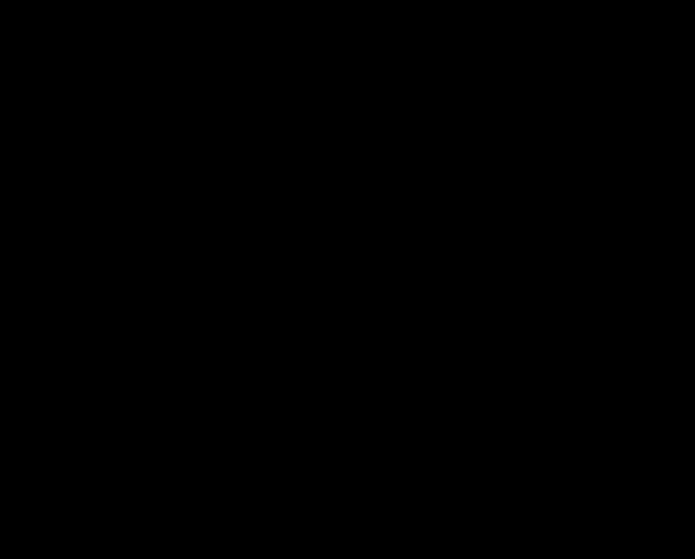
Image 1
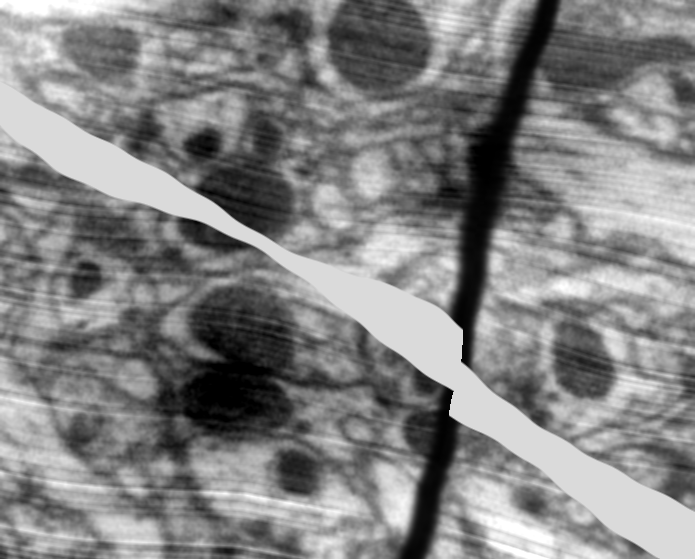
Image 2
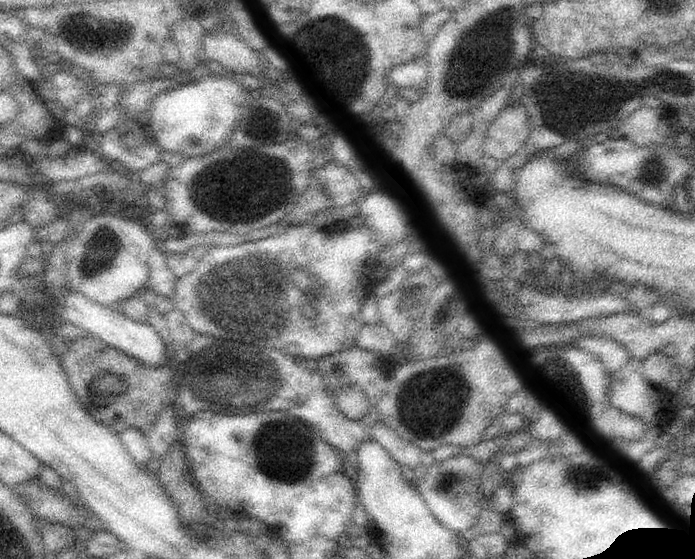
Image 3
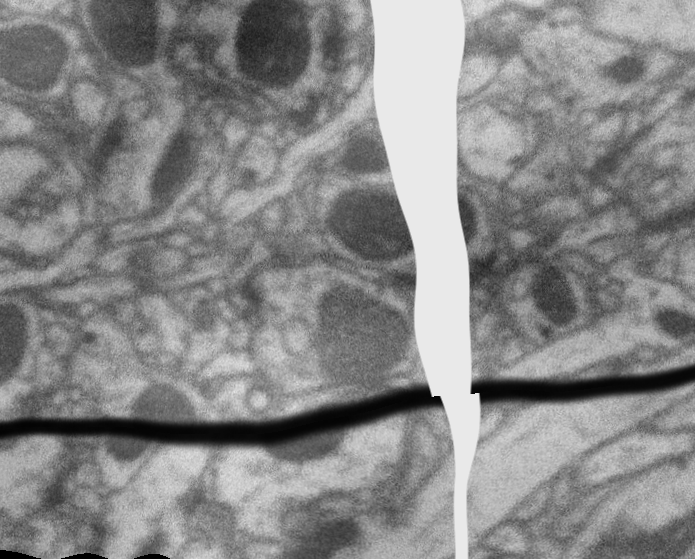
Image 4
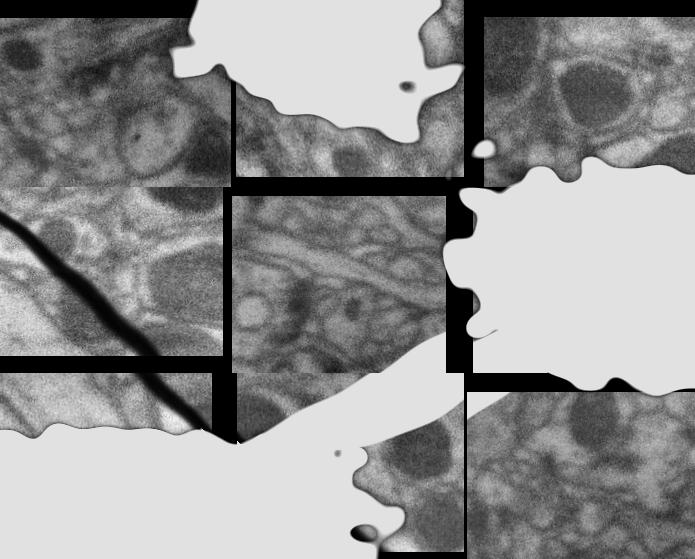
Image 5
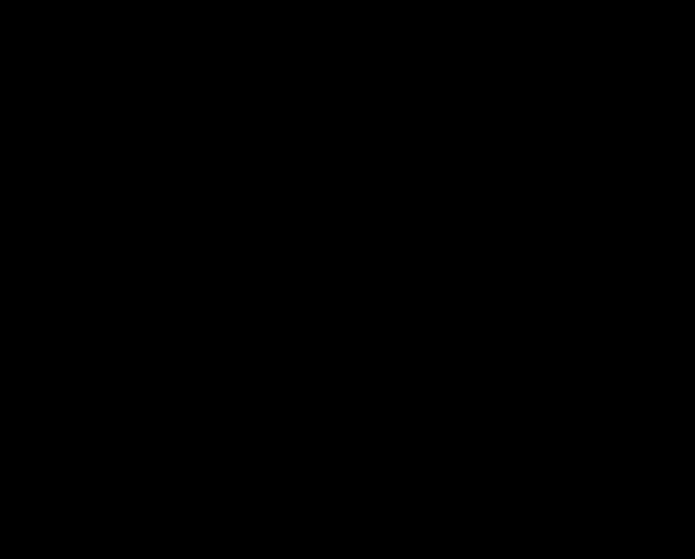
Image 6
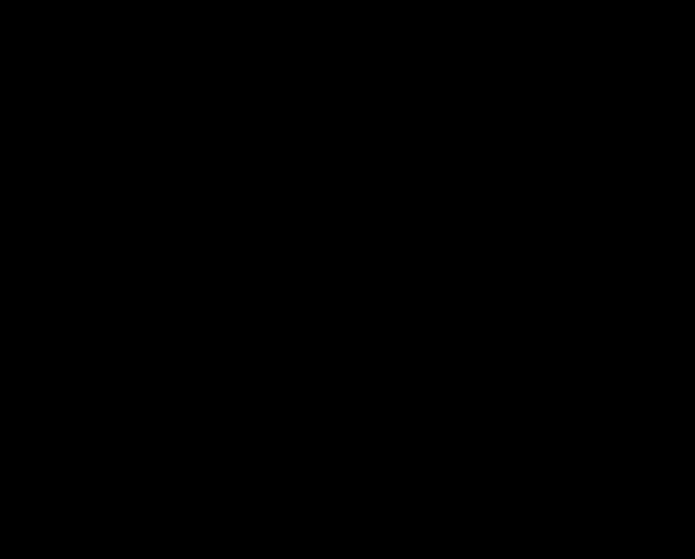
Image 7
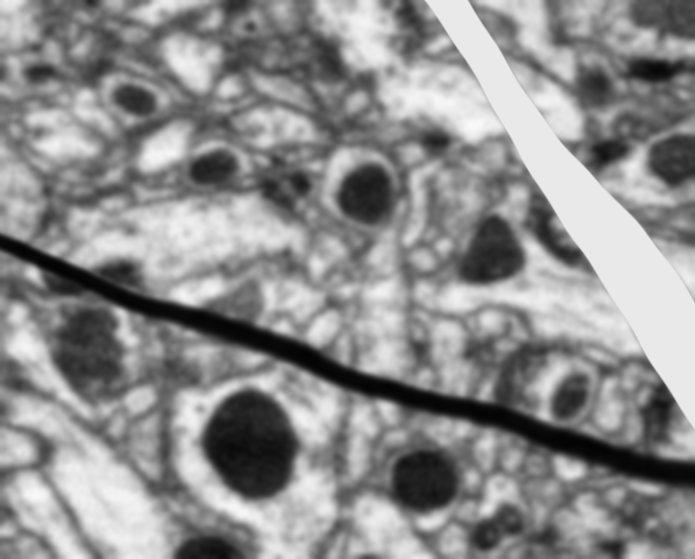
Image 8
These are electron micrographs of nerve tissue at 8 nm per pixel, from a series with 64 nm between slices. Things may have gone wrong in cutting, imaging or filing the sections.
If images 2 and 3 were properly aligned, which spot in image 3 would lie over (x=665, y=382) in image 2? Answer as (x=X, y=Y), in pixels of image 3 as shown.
(x=646, y=414)

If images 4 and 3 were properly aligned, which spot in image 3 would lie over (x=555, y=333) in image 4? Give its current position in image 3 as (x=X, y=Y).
(x=95, y=293)

